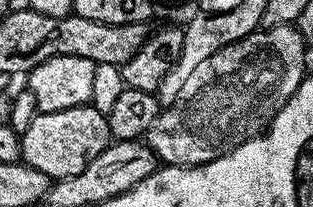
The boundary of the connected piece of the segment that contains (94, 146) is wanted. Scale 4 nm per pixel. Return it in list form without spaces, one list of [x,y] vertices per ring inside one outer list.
[[[92,104],[68,107],[68,111],[39,112],[32,123],[28,123],[28,131],[20,136],[22,161],[28,167],[36,167],[36,171],[44,171],[51,179],[80,175],[80,171],[84,171],[84,167],[88,167],[88,163],[112,141],[106,115],[96,111]]]

